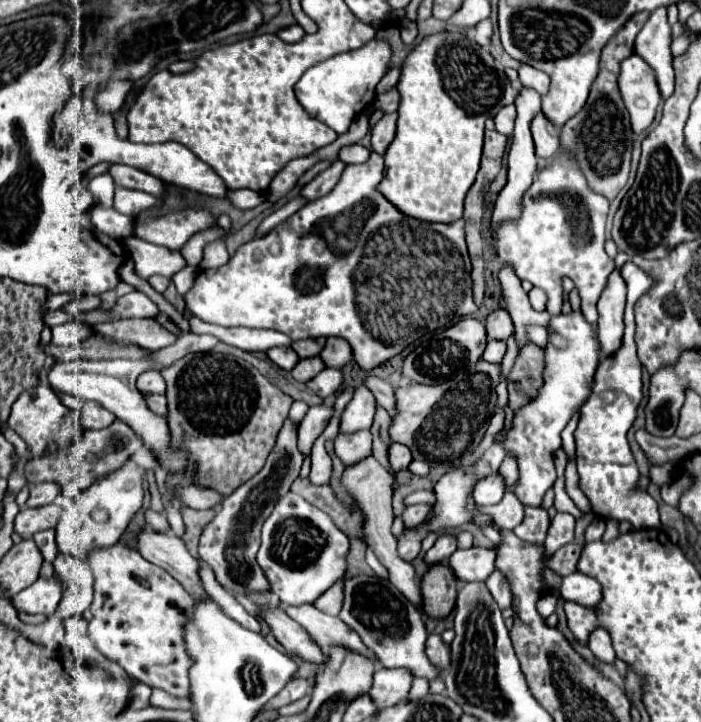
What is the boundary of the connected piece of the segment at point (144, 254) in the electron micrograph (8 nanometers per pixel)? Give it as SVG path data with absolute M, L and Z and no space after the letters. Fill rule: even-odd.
M134 236L124 240L124 248L128 252L128 258L132 258L132 262L136 266L136 274L146 280L152 274L162 274L162 276L172 278L178 270L182 270L186 266L186 260L182 258L180 252L160 248L156 244L144 242Z

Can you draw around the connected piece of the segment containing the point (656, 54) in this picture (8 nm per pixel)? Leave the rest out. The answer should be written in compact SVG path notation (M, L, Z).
M666 8L654 10L650 20L638 32L634 42L634 52L654 70L656 84L662 100L670 98L674 92L674 68L672 68L672 34L666 22Z

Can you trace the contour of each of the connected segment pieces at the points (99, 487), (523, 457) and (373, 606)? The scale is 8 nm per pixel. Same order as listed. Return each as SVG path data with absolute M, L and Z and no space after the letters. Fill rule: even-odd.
M126 462L116 474L102 478L80 498L74 502L72 508L66 508L58 526L56 526L56 546L58 554L68 554L78 558L80 562L88 562L88 556L98 548L108 548L118 542L122 532L126 530L134 512L142 508L142 478L146 470L138 468L136 462Z
M572 312L568 316L564 314L554 316L548 332L550 340L546 348L544 386L540 388L540 394L538 398L534 398L534 402L514 412L514 428L508 434L504 432L498 434L498 442L504 442L506 452L518 456L520 478L516 486L516 496L522 504L528 506L540 506L546 490L556 480L554 452L560 448L560 432L572 418L574 408L584 404L584 400L588 398L592 376L600 360L596 328L584 320L582 312Z
M360 574L344 580L340 618L358 632L362 642L374 652L384 668L408 668L414 676L424 676L428 680L438 676L436 666L432 666L424 654L428 632L420 610L416 610L416 606L412 606L386 578Z

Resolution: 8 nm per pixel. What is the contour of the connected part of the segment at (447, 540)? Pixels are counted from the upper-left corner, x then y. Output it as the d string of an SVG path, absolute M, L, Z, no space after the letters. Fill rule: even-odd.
M442 532L436 540L436 544L426 552L426 562L428 564L436 564L436 562L446 562L450 558L450 554L458 548L456 546L458 540L456 540L456 534L452 532Z

